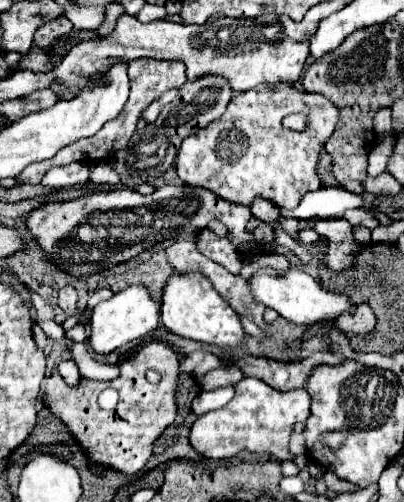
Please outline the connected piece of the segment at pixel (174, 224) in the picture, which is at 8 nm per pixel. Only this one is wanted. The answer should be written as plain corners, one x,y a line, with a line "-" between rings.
162,186
150,196
118,188
98,190
68,202
48,202
42,208
32,210
28,216
28,228
36,244
44,250
48,262
74,276
88,276
126,262
138,256
142,250
168,238
188,234
192,240
206,228
212,218
222,220
230,230
230,242
238,250
254,248
254,236
246,230
246,222
252,218
250,208
220,200
214,192
192,186

